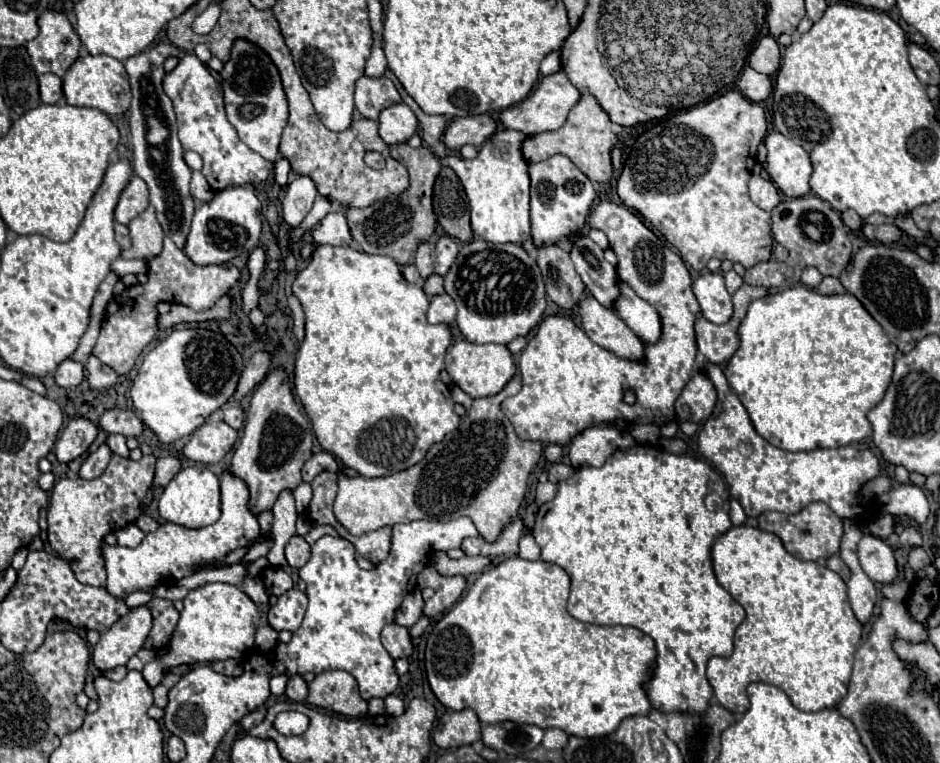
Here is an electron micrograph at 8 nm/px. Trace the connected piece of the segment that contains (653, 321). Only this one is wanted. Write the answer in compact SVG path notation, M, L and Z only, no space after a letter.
M618 279L620 297L612 303L612 309L624 319L624 323L644 341L656 343L660 339L660 317L652 305L640 299L624 281Z

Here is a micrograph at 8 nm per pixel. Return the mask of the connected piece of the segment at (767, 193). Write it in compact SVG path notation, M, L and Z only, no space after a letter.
M752 175L750 177L750 199L764 211L772 211L782 199L772 181Z

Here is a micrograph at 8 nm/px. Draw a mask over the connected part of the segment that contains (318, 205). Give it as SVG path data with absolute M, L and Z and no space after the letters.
M318 195L318 199L314 201L314 207L312 207L312 211L308 213L308 217L302 221L302 225L300 227L296 227L294 231L292 231L292 237L294 239L300 239L306 231L310 231L326 213L330 213L334 209L334 203L330 201L330 199L326 199L326 197L322 197L322 195Z

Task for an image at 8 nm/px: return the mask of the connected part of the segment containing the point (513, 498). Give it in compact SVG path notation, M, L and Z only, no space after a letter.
M514 375L500 393L474 399L460 427L448 433L444 441L432 445L426 457L412 469L378 479L360 475L348 477L338 471L338 495L334 499L336 519L348 533L366 535L396 523L410 523L416 519L450 521L466 515L474 521L482 539L488 543L496 541L504 525L518 513L526 495L528 475L542 457L542 445L538 441L522 441L500 411L500 403L520 389L522 379Z

